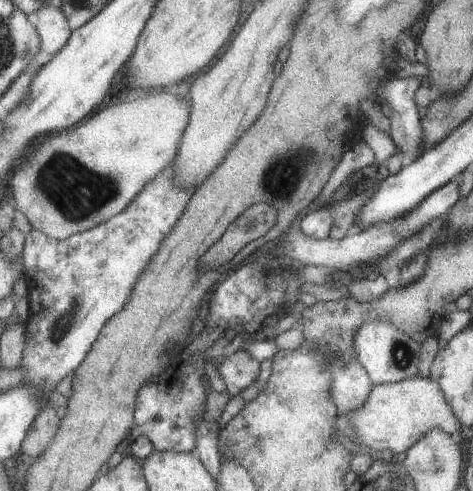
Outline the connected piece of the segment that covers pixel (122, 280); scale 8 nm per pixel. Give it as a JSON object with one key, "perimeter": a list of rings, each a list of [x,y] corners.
{"perimeter":[[[178,158],[142,190],[132,205],[112,220],[67,239],[52,238],[36,228],[26,237],[22,256],[25,258],[26,274],[32,286],[31,301],[33,305],[42,306],[40,312],[32,312],[26,324],[30,336],[22,363],[26,368],[26,384],[38,386],[42,394],[57,391],[60,382],[74,374],[86,362],[88,354],[92,352],[96,340],[101,337],[108,322],[130,304],[134,288],[148,270],[150,262],[154,262],[154,256],[160,252],[166,238],[180,224],[199,189],[185,188],[176,182],[176,162]]]}

